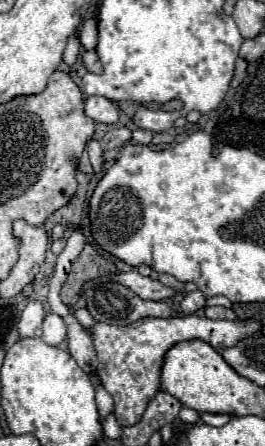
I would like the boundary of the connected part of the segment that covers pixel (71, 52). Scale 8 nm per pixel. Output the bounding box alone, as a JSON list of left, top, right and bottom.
[64,35,80,67]

